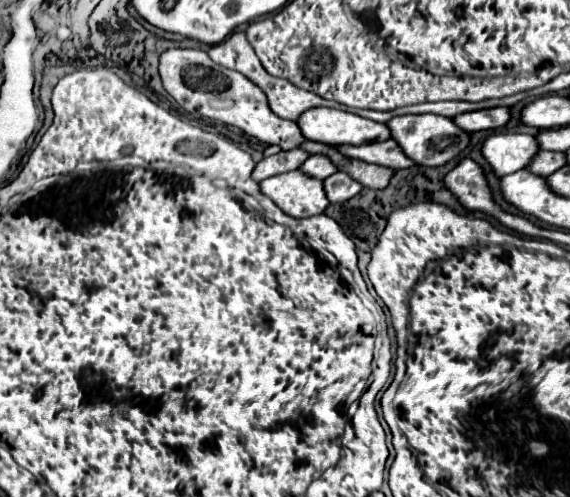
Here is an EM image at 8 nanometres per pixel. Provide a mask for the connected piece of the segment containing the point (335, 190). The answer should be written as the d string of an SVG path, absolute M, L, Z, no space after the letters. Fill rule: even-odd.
M336 172L324 180L324 190L332 204L342 204L354 198L356 194L360 194L364 186L360 186L360 182L356 182L350 174Z

